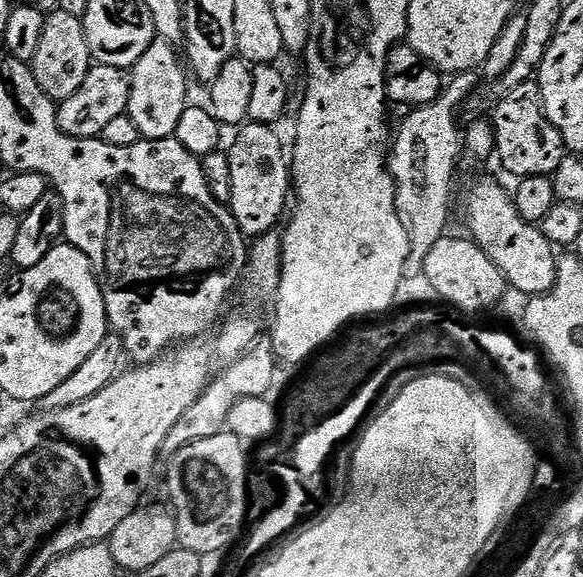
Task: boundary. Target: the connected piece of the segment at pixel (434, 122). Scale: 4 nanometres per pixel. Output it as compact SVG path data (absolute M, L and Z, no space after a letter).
M468 69L463 71L459 75L453 75L444 82L443 88L441 90L440 97L435 98L431 103L426 105L416 106L412 111L406 112L409 113L405 117L405 122L401 125L401 130L396 130L395 136L392 138L391 146L393 145L393 150L390 148L387 153L387 168L389 174L393 177L393 182L395 183L395 191L397 192L397 214L401 217L401 222L405 225L405 230L409 233L409 254L407 255L407 263L405 264L405 276L404 280L409 281L421 281L423 274L425 272L425 260L427 255L431 251L431 247L435 247L435 243L439 243L441 237L446 236L447 230L445 229L449 225L449 200L453 197L453 172L457 169L457 160L462 160L463 157L463 133L459 128L457 129L457 108L460 107L461 101L468 99L469 95L472 93L473 88L477 84L483 81L482 74L478 72L477 69Z

